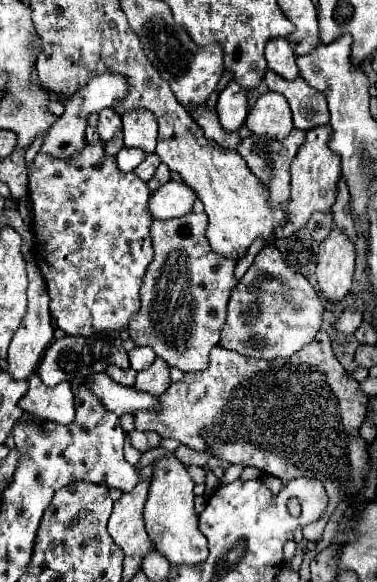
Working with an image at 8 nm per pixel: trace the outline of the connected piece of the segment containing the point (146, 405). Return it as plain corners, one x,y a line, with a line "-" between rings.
96,372
88,376
88,388
98,396
110,412
134,414
136,410
154,410
158,406
158,398
146,392
138,392
136,388
118,386
106,372

